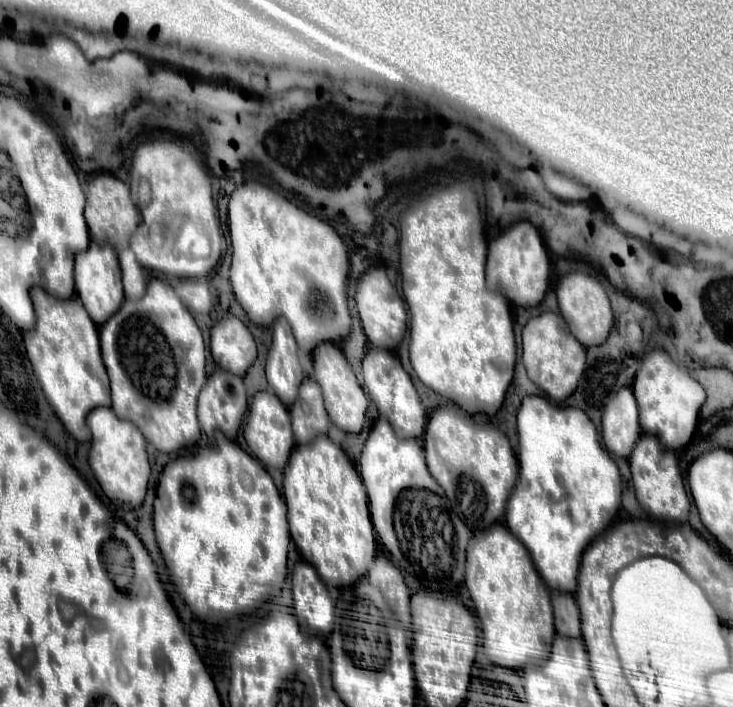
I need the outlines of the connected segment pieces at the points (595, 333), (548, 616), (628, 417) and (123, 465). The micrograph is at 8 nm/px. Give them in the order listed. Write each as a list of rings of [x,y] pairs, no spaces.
[[[571,273],[565,279],[561,279],[561,283],[557,287],[557,299],[559,299],[561,315],[563,315],[569,331],[573,333],[573,337],[577,337],[577,341],[581,341],[581,345],[585,345],[585,347],[601,345],[601,341],[605,341],[609,337],[609,331],[613,327],[613,313],[611,313],[607,293],[597,279],[593,279],[585,273]]]
[[[495,523],[489,529],[475,533],[467,549],[465,585],[479,617],[481,647],[491,663],[517,671],[549,657],[555,637],[549,589],[535,571],[527,549],[505,525]]]
[[[629,387],[619,389],[605,405],[601,433],[605,447],[617,457],[629,457],[637,437],[641,437],[637,403]]]
[[[99,407],[93,409],[87,417],[91,429],[91,449],[89,449],[89,467],[101,485],[109,501],[123,501],[139,507],[145,499],[147,481],[149,481],[149,459],[147,459],[147,441],[141,431],[125,419],[119,419],[113,409]]]

